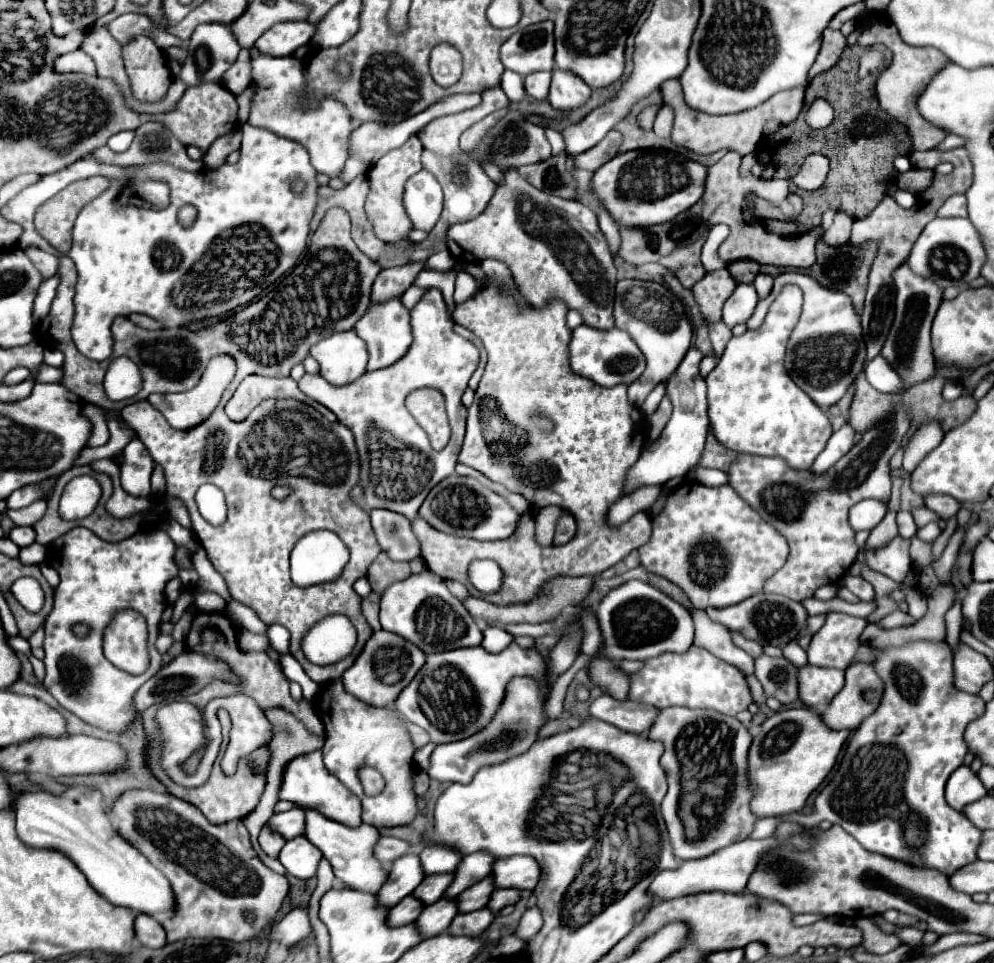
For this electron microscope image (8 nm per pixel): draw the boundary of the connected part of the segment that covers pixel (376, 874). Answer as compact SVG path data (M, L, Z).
M280 801L276 805L276 811L288 811L288 809L304 809L304 813L306 813L304 837L322 851L322 855L330 861L330 865L334 869L334 875L342 883L346 883L352 889L362 889L362 891L368 891L368 893L376 893L376 889L382 887L388 871L372 857L372 849L374 849L374 845L380 837L376 827L362 823L360 827L352 829L352 827L346 827L342 823L336 823L336 821L324 817L320 811L310 809L310 807L300 807L300 805L288 803L288 801Z

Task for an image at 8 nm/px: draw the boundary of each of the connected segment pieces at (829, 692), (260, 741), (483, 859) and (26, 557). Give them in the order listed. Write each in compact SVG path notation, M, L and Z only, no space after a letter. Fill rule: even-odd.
M804 665L798 669L798 695L806 707L824 709L842 689L844 671Z
M246 695L224 697L220 699L220 707L232 715L228 753L222 759L224 773L232 775L240 757L268 743L268 729L272 729L272 725L266 715L258 709L258 705Z
M484 851L466 855L460 861L460 867L456 867L456 871L454 871L456 879L454 879L452 887L448 887L448 891L444 891L444 897L446 899L456 899L464 889L468 889L470 885L488 877L490 871L492 871L492 863L494 863L494 859Z
M34 542L30 547L24 547L20 549L19 560L23 564L40 564L46 559L47 548L45 546Z

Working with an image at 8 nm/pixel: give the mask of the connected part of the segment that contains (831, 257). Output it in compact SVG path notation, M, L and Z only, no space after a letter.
M818 241L816 245L816 263L806 269L808 275L812 275L822 287L830 289L830 291L842 291L846 293L854 307L856 313L862 313L862 305L864 305L864 295L866 295L866 283L868 283L868 271L870 271L870 263L874 261L876 255L876 243L866 241L862 245L852 245L846 243L844 247L830 247L824 241Z

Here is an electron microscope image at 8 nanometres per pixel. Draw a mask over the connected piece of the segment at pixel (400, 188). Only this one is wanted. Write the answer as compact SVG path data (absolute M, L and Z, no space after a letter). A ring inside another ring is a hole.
M412 135L402 147L388 151L382 159L379 159L370 170L370 195L366 201L366 215L368 221L374 227L374 235L380 237L384 243L398 243L406 241L408 233L414 229L412 221L408 219L403 204L404 186L406 181L422 169L420 165L420 155L422 155L422 141L418 135Z

